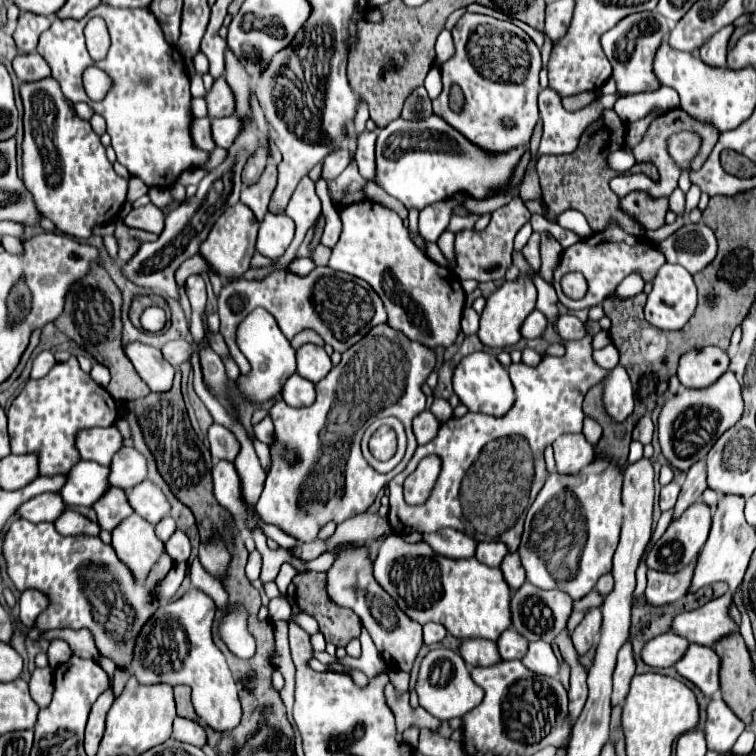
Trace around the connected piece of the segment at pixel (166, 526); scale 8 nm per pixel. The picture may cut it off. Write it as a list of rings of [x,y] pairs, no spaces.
[[[165,517],[161,523],[155,525],[155,533],[163,543],[173,535],[173,531],[177,531],[177,523],[173,517]]]

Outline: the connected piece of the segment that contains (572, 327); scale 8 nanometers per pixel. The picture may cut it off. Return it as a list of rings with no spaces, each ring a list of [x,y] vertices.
[[[561,315],[557,321],[557,331],[559,331],[561,339],[565,339],[565,341],[575,341],[575,339],[585,337],[583,321],[579,321],[575,315]]]

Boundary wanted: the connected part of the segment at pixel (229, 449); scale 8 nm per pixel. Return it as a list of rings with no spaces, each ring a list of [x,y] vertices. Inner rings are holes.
[[[213,423],[209,427],[209,449],[211,449],[211,455],[213,455],[213,461],[217,459],[225,459],[225,461],[231,461],[237,457],[237,439],[235,435],[229,431],[229,429],[223,429],[219,423]]]

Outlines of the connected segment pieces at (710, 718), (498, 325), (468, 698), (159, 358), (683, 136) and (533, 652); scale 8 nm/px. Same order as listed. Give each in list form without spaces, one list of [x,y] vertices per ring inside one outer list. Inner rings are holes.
[[[715,695],[707,707],[707,747],[711,751],[727,753],[737,741],[737,737],[743,733],[743,729],[745,723],[729,709],[729,705],[719,695]]]
[[[519,275],[517,281],[505,281],[495,293],[487,297],[487,305],[481,313],[479,323],[479,339],[485,347],[511,347],[521,339],[521,323],[535,309],[537,291],[529,277]]]
[[[447,647],[433,649],[425,655],[425,659],[421,661],[415,691],[419,695],[419,705],[441,721],[451,721],[455,717],[463,717],[465,713],[469,713],[473,707],[477,707],[483,701],[483,689],[471,679],[471,673],[469,673],[465,661],[461,659],[459,653],[455,653]]]
[[[129,343],[125,345],[125,355],[135,365],[141,379],[151,387],[151,391],[169,391],[175,377],[175,367],[165,363],[165,357],[159,349],[143,345],[143,343]]]
[[[677,133],[669,139],[669,155],[681,169],[689,169],[691,157],[699,151],[701,139],[693,133]]]
[[[545,641],[529,643],[529,651],[523,657],[523,665],[529,667],[533,673],[547,675],[547,677],[555,677],[559,671],[559,661],[557,661],[551,645]]]

